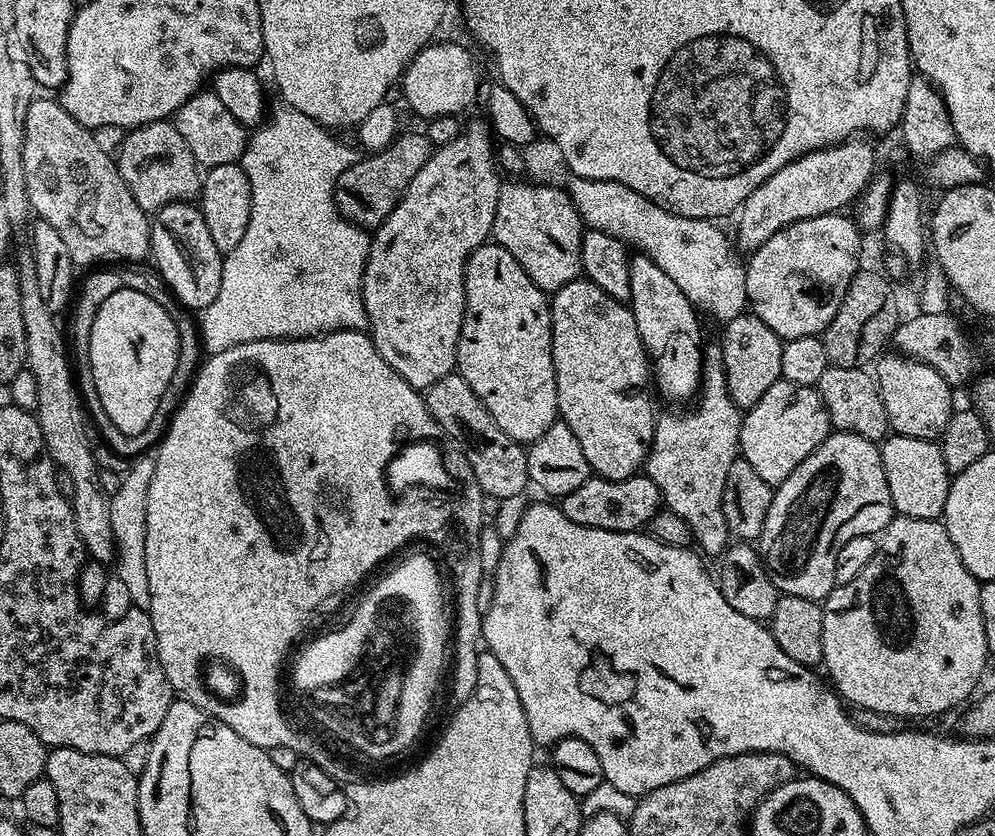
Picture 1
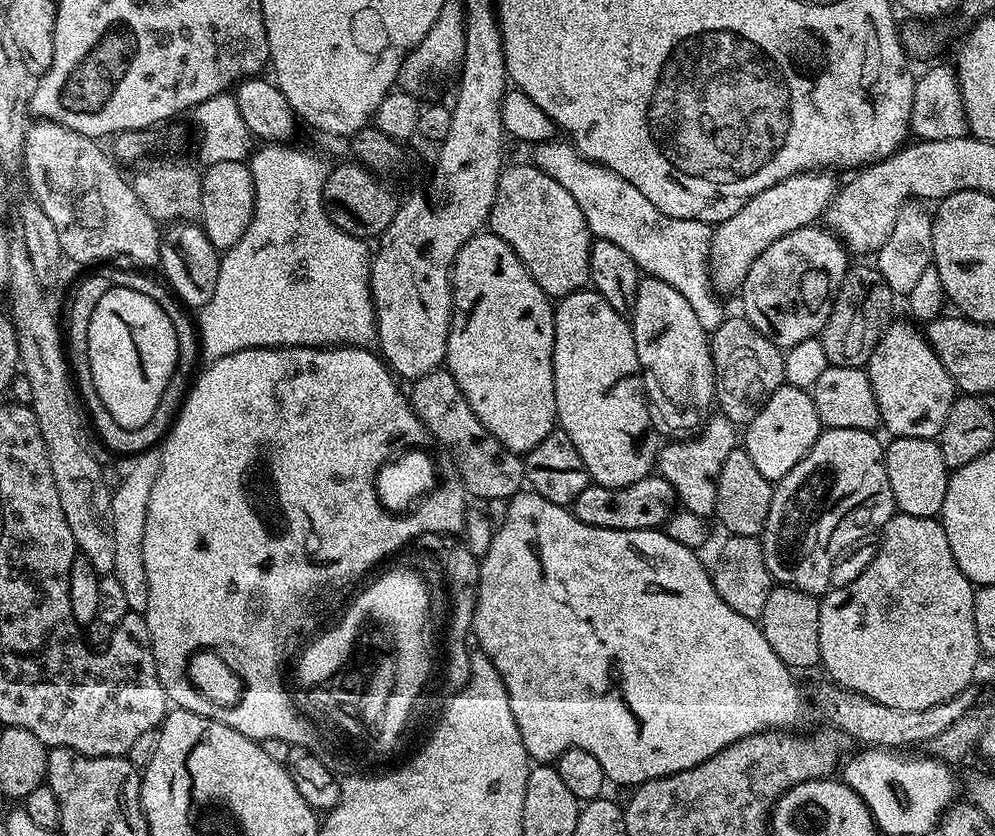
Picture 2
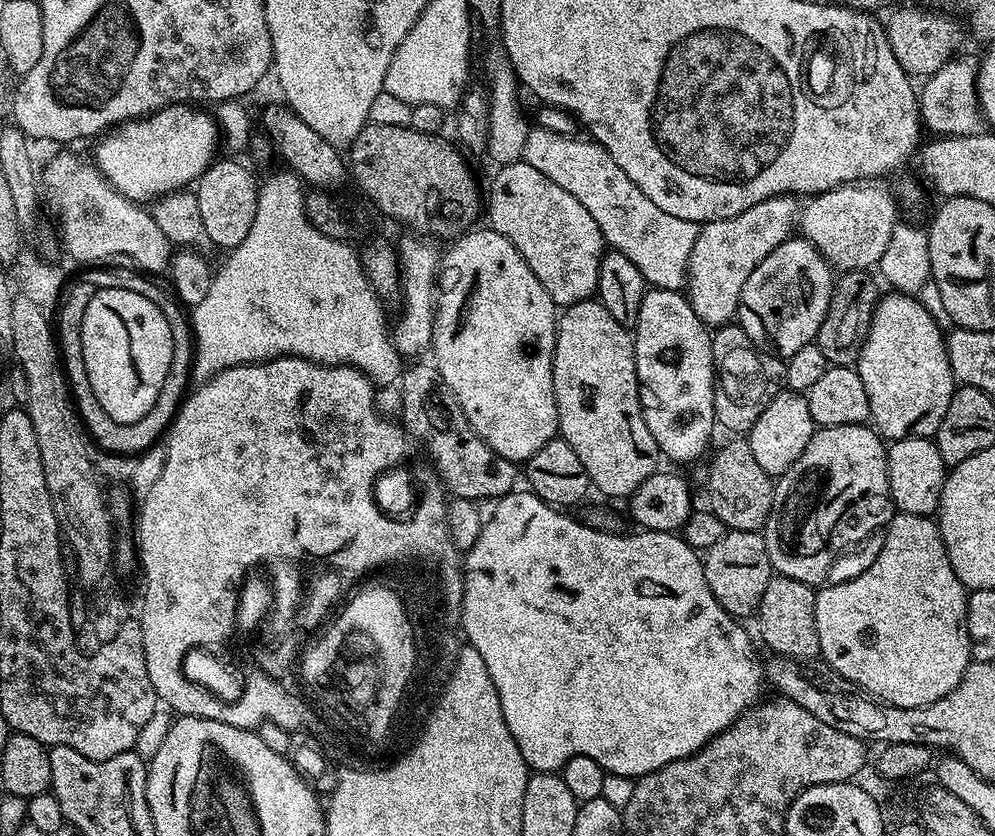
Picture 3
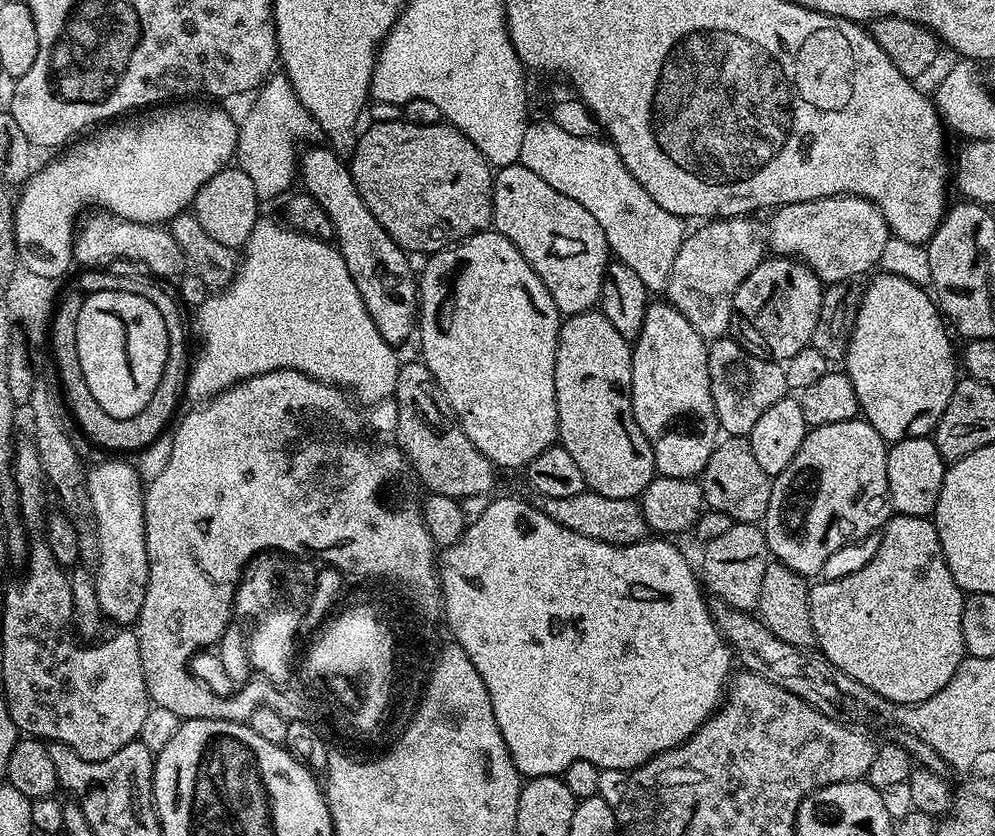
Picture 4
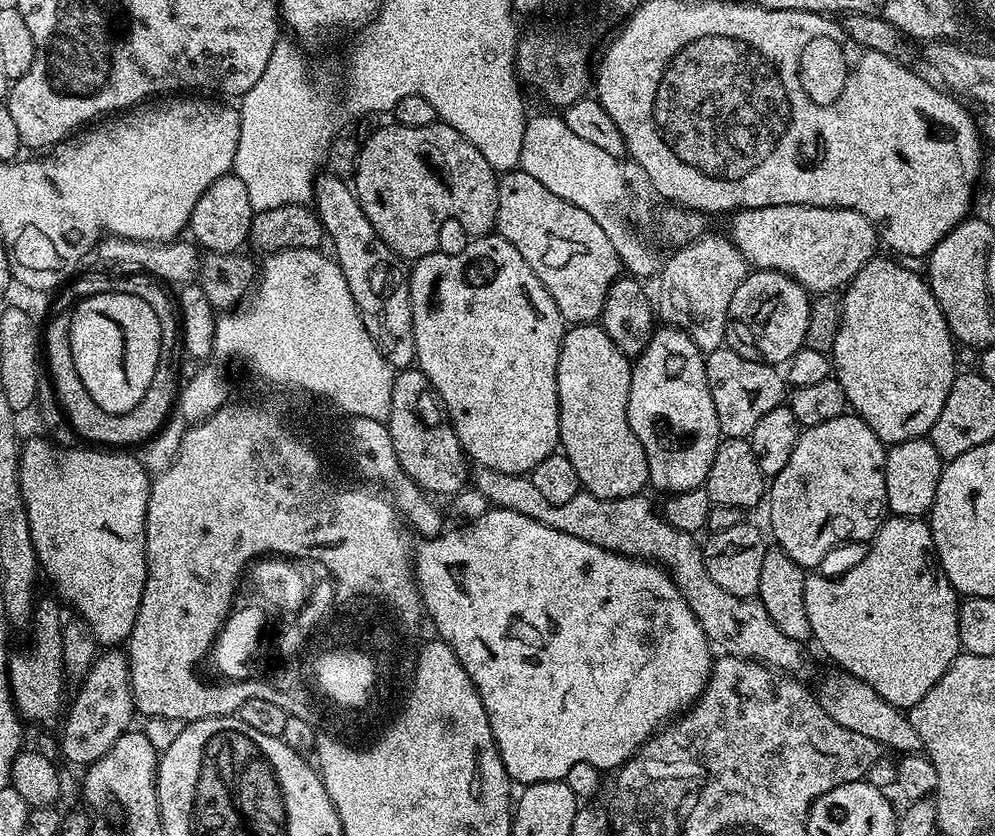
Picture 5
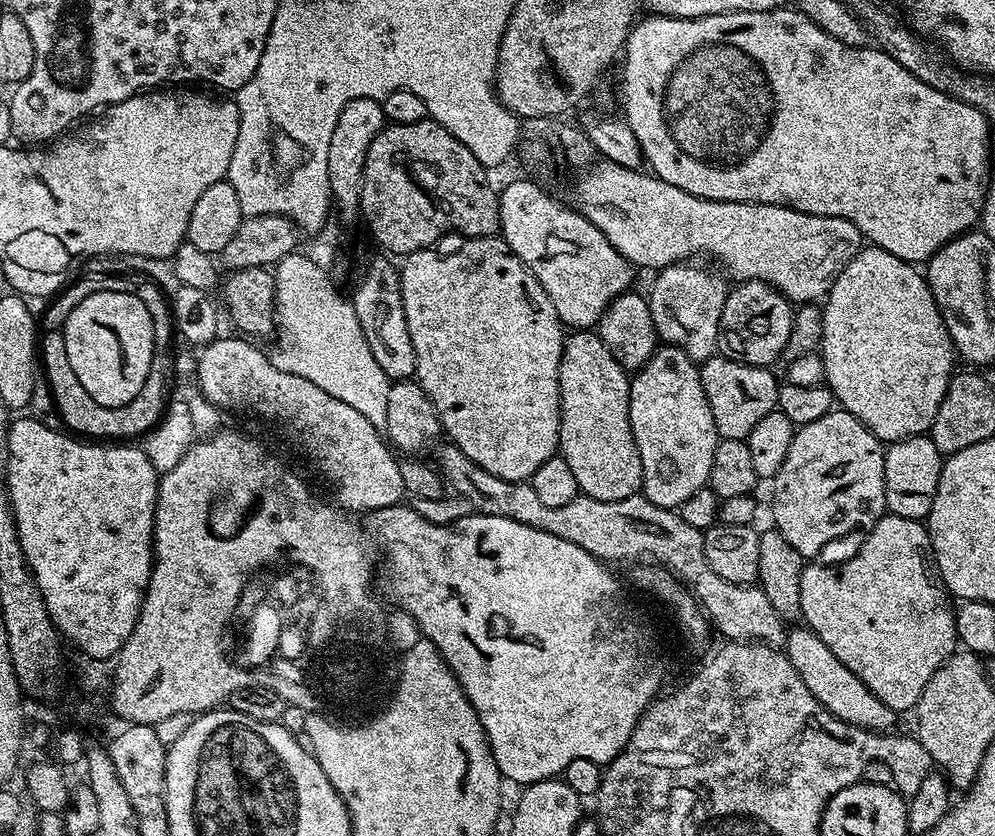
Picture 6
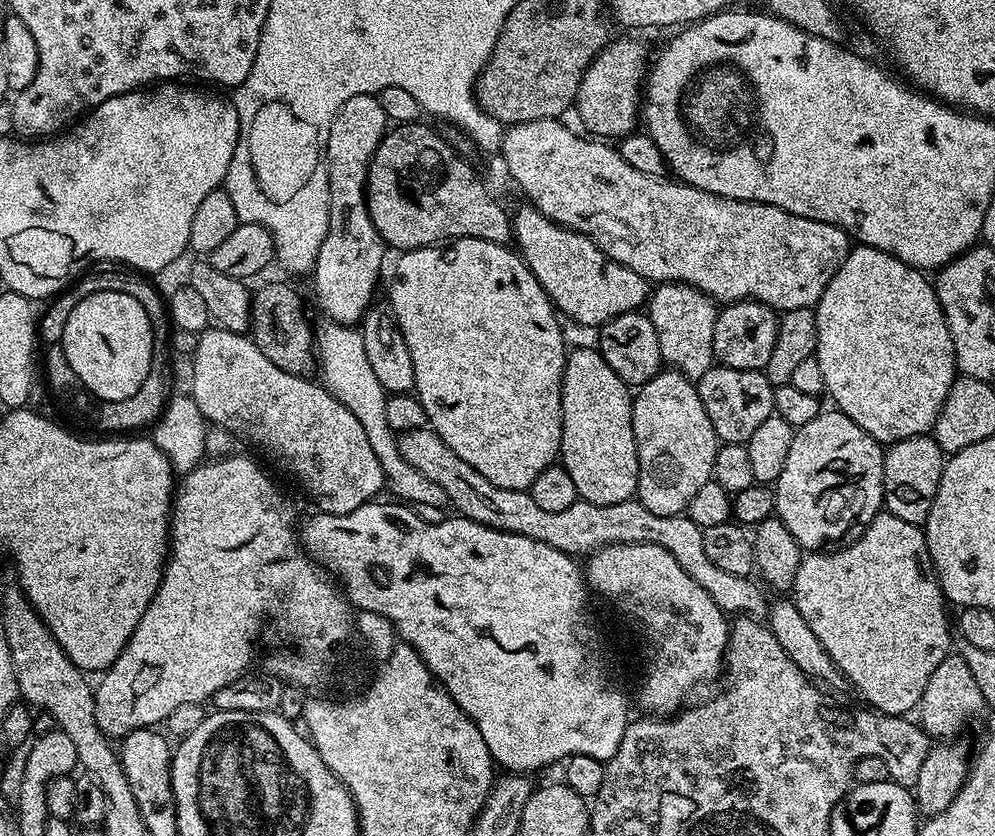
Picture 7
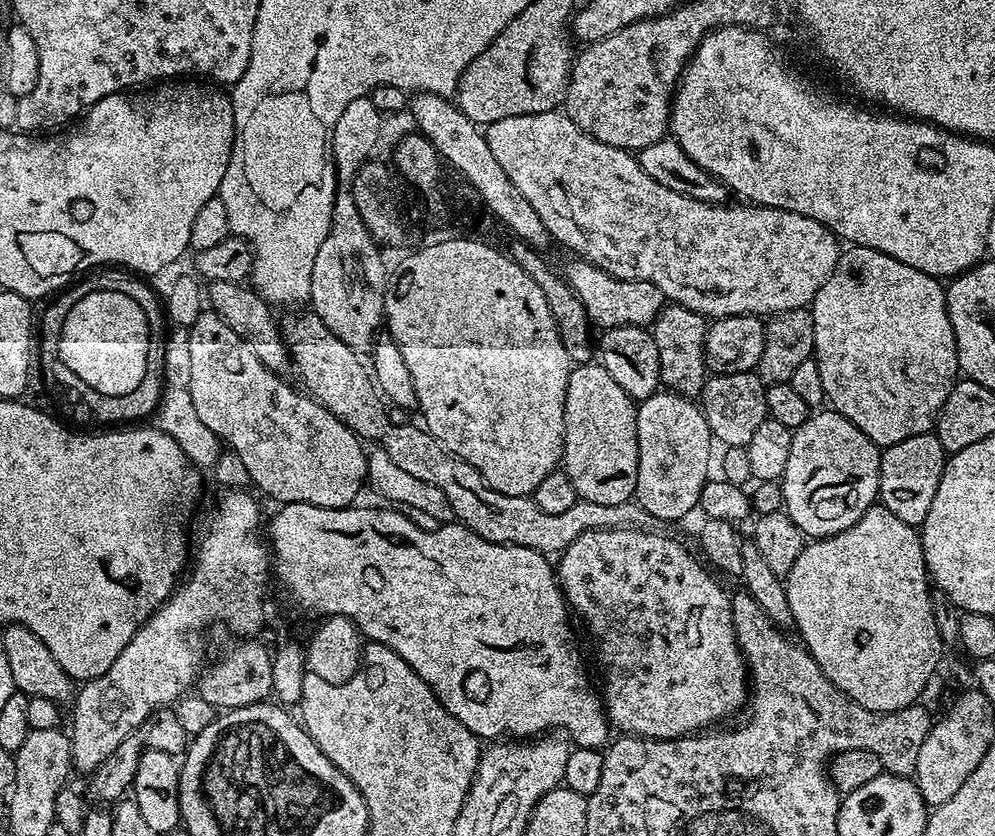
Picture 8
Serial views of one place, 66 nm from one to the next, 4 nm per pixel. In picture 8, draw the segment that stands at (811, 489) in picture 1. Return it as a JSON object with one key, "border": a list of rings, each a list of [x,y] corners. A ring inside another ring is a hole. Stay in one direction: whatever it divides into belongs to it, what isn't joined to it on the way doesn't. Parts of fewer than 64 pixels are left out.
{"border":[[[816,410],[802,426],[794,429],[790,442],[790,459],[782,477],[784,492],[783,511],[804,532],[805,537],[833,536],[858,522],[866,510],[877,503],[880,495],[881,449],[854,422],[831,410]]]}

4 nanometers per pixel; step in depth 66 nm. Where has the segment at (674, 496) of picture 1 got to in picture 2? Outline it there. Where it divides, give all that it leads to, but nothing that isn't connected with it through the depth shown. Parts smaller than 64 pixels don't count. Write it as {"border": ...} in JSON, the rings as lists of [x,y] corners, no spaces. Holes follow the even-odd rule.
{"border":[[[712,414],[705,419],[702,427],[695,434],[687,438],[676,438],[668,445],[659,449],[656,458],[656,468],[666,482],[672,484],[672,489],[676,491],[676,499],[686,511],[693,511],[705,518],[711,517],[716,510],[716,479],[722,470],[722,462],[726,462],[726,454],[730,454],[738,446],[738,428],[731,424],[727,418],[719,414]]]}

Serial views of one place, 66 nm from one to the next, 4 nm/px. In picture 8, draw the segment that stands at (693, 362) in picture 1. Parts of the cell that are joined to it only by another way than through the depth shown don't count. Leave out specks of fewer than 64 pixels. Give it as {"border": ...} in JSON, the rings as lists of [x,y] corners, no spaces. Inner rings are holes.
{"border":[[[661,390],[639,401],[638,422],[638,482],[635,503],[645,508],[653,521],[680,520],[687,512],[696,512],[702,486],[710,479],[708,467],[713,467],[714,437],[699,403],[677,392]]]}

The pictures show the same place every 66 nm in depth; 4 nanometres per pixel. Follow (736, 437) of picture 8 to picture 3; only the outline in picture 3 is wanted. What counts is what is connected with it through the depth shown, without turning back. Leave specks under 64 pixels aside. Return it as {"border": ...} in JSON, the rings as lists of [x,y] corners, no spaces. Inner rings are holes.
{"border":[[[729,322],[712,332],[712,366],[716,374],[714,410],[717,425],[725,428],[728,434],[747,434],[754,422],[758,422],[758,414],[762,414],[785,387],[785,361],[753,348],[739,323]]]}

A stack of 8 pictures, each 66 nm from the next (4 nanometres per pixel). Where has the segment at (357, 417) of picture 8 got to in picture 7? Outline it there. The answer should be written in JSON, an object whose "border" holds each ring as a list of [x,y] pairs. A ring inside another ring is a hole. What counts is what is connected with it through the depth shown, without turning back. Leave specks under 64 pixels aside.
{"border":[[[264,284],[255,289],[252,297],[251,339],[282,370],[295,376],[311,377],[312,367],[317,367],[314,355],[314,324],[304,317],[304,304],[300,296],[288,284]],[[417,426],[399,433],[398,447],[402,458],[406,458],[414,470],[426,474],[430,482],[442,486],[449,505],[467,520],[494,530],[522,534],[526,538],[546,542],[546,546],[554,546],[554,550],[562,550],[573,558],[591,554],[608,544],[657,544],[678,558],[678,564],[690,574],[690,578],[694,578],[694,582],[702,586],[702,590],[706,590],[706,594],[710,594],[710,598],[714,598],[714,602],[718,602],[726,614],[747,614],[757,618],[765,615],[766,600],[764,604],[761,585],[755,579],[730,574],[714,566],[714,562],[706,558],[706,550],[702,546],[704,529],[699,528],[686,514],[653,514],[635,498],[613,504],[591,504],[579,499],[566,510],[541,510],[527,490],[506,490],[486,482],[486,478],[482,478],[482,474],[478,474],[470,462],[462,462],[462,458],[458,458],[458,454],[454,454],[454,450],[450,450],[450,446],[446,446],[446,442],[442,442],[431,427]]]}

